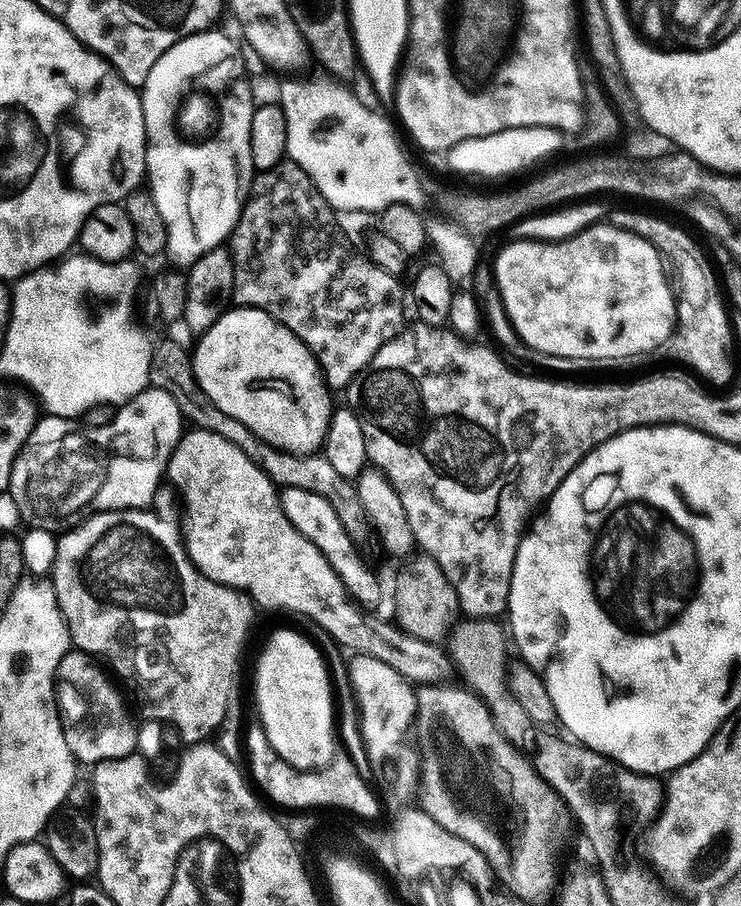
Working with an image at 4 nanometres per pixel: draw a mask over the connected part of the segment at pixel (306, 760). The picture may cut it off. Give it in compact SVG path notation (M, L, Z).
M280 628L265 642L264 649L261 650L260 657L256 660L256 708L260 711L258 720L259 723L264 725L266 738L274 746L274 750L278 750L278 754L282 758L286 758L286 762L290 762L290 766L294 766L298 770L306 770L307 772L319 772L327 768L333 760L337 759L336 716L332 713L332 680L328 677L328 668L324 665L323 654L302 633L295 632L292 628Z

